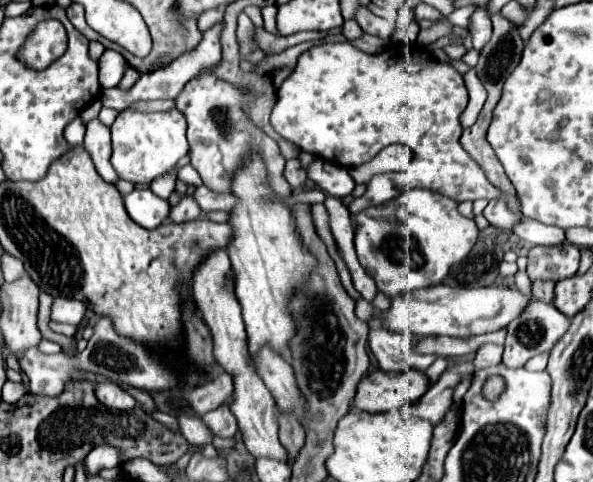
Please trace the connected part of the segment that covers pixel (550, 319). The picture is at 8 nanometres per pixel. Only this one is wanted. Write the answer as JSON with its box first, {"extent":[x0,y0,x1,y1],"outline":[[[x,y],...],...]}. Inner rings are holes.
{"extent":[502,301,568,367],"outline":[[[534,301],[526,307],[526,311],[514,319],[508,325],[508,335],[504,341],[504,355],[502,355],[502,363],[506,367],[522,367],[528,359],[532,359],[538,353],[550,351],[554,347],[554,343],[568,331],[568,317],[564,313],[560,313],[554,305],[542,303],[542,301]]]}

